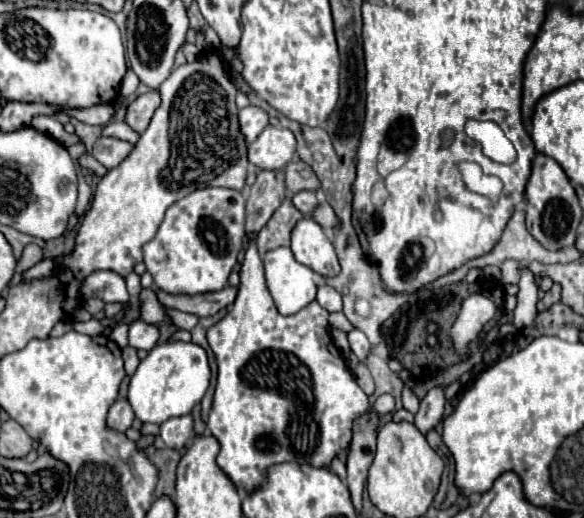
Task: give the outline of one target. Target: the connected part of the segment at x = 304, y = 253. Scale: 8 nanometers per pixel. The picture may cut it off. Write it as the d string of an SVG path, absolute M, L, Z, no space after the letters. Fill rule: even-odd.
M303 218L303 222L297 222L291 232L291 250L297 262L309 266L321 276L337 276L341 272L331 240L313 218Z

